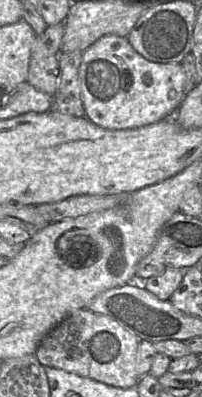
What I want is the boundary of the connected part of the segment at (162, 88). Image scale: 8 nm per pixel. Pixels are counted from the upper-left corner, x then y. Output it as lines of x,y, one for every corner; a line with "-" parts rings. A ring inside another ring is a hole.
105,35
82,53
79,81
85,116
108,130
141,128
174,116
184,99
185,72
180,63
156,63
146,60
130,44
127,37

